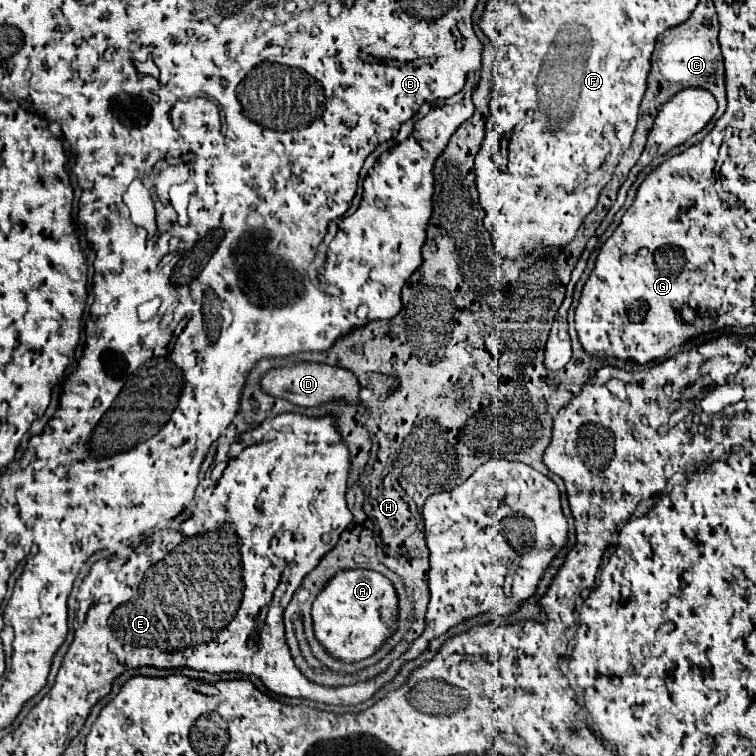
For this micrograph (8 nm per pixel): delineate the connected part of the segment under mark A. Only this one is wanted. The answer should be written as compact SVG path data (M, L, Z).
M345 570L335 574L313 602L313 630L329 656L353 664L373 656L397 630L399 598L393 582L373 570Z

